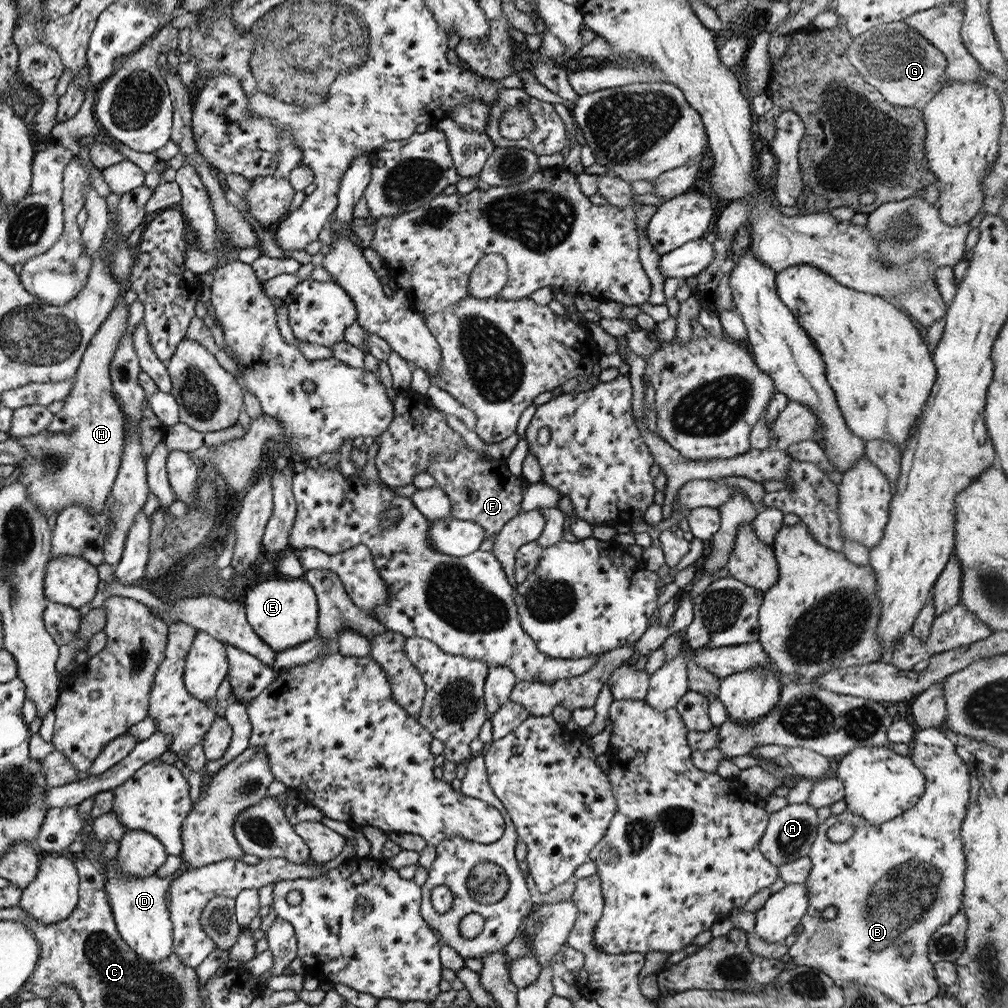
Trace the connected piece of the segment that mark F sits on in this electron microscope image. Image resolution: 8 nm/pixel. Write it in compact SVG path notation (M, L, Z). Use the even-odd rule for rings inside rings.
M466 446L459 448L454 456L445 452L435 456L425 472L431 474L437 482L436 486L448 495L451 504L450 518L479 524L485 538L498 533L511 518L520 513L523 487L529 485L522 475L510 473L506 460L478 454Z

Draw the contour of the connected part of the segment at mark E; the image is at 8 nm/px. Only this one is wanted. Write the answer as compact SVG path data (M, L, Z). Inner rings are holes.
M275 575L262 578L247 592L244 605L248 624L264 644L275 652L285 651L298 644L310 641L318 627L318 602L310 584L303 578L290 578Z

